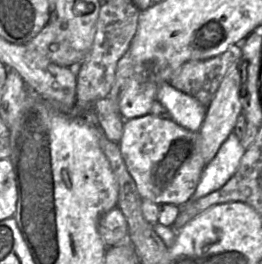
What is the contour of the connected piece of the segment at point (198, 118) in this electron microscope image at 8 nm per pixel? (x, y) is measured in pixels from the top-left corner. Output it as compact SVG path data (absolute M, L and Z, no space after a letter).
M163 83L158 89L156 101L167 109L170 119L181 127L191 132L198 132L202 127L207 107L194 97L169 83Z

